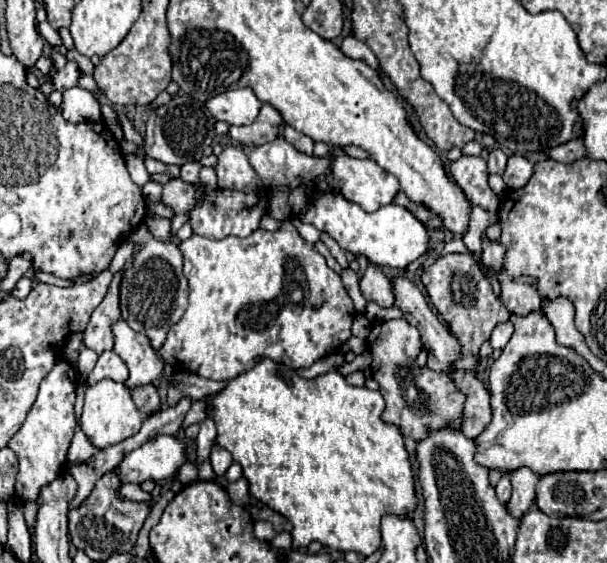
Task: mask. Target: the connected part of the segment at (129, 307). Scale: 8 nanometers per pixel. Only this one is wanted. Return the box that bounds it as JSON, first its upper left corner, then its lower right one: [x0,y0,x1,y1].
[121,225,189,351]

